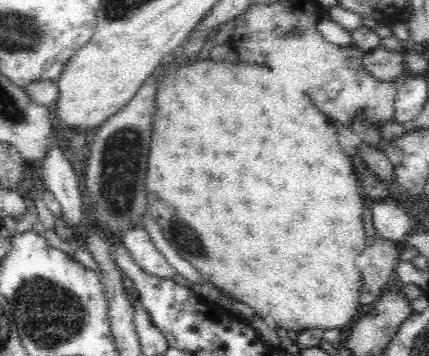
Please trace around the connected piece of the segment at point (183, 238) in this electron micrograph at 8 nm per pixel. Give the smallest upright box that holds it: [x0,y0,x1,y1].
[148,60,368,332]

